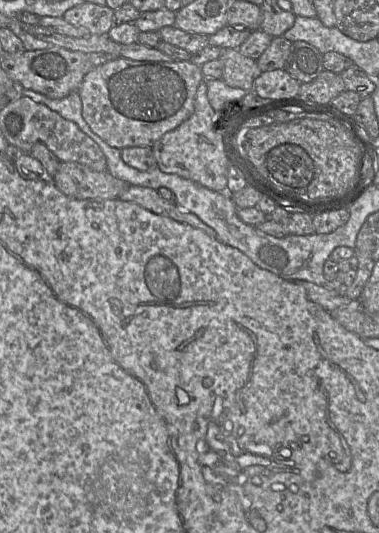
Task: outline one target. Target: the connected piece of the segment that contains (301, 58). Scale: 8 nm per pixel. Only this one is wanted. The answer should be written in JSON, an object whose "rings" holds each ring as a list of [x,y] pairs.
{"rings":[[[292,42],[284,69],[300,83],[311,82],[324,70],[323,55],[307,42]]]}

